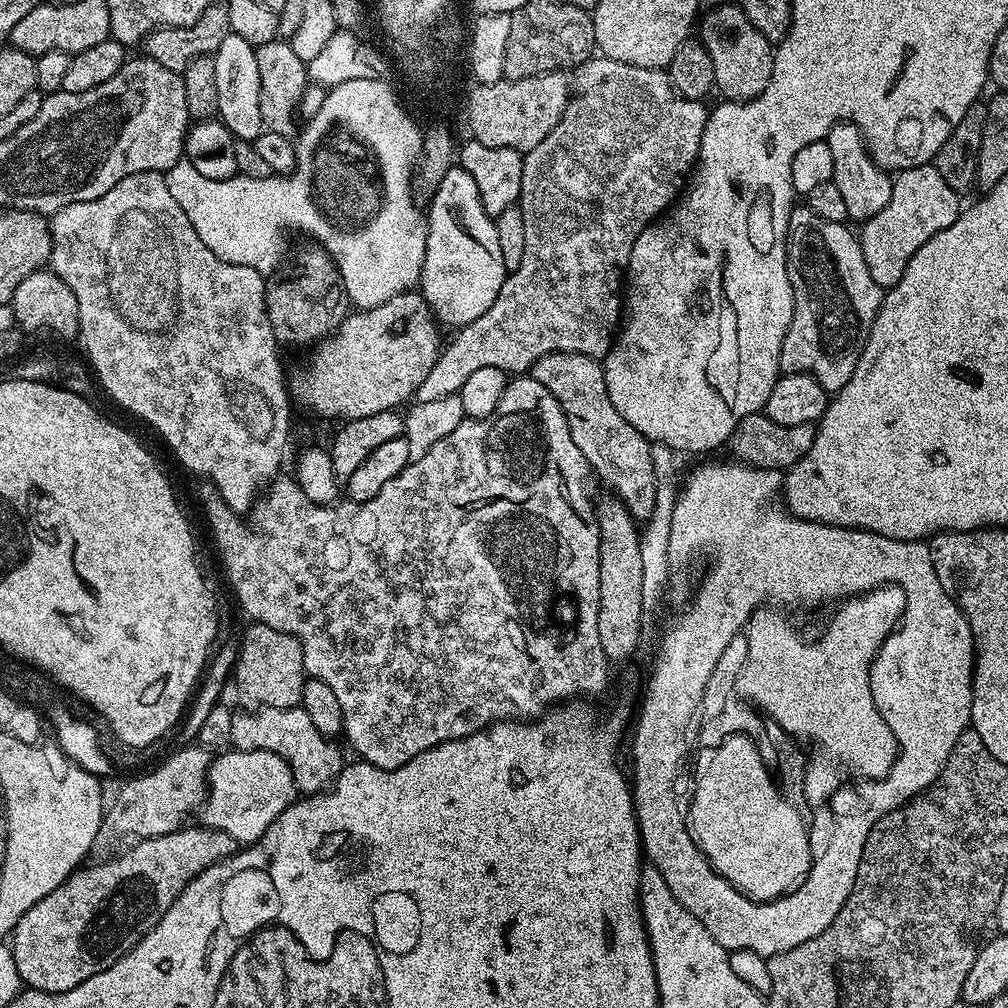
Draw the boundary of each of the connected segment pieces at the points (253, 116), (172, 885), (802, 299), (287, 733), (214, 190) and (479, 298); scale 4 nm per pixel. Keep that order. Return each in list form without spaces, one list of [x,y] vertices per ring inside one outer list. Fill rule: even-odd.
[[[229,32],[226,38],[222,38],[222,46],[212,56],[214,62],[214,79],[218,85],[218,119],[223,122],[237,141],[255,142],[260,133],[265,131],[262,122],[262,112],[258,106],[258,94],[260,93],[260,75],[258,74],[258,62],[256,48],[246,38],[238,38],[238,34]]]
[[[203,826],[188,827],[150,840],[137,839],[133,843],[136,845],[126,849],[121,856],[81,867],[63,884],[46,894],[46,898],[34,902],[34,906],[18,918],[16,929],[10,937],[10,947],[21,981],[28,988],[37,988],[40,992],[65,992],[74,990],[74,986],[86,982],[86,978],[94,978],[94,974],[114,966],[118,958],[125,956],[142,937],[154,930],[154,926],[158,926],[162,914],[170,910],[193,876],[205,872],[210,865],[237,851],[236,839],[230,834]],[[123,884],[128,884],[128,892],[116,892]]]
[[[796,206],[793,207],[788,219],[788,236],[784,240],[784,249],[786,250],[786,258],[788,259],[788,277],[790,278],[790,286],[794,294],[794,314],[792,315],[790,326],[786,330],[786,338],[782,342],[780,370],[781,373],[805,372],[806,374],[810,374],[829,394],[835,394],[839,388],[846,386],[846,382],[850,382],[850,374],[854,374],[854,366],[862,354],[865,342],[868,340],[872,323],[876,317],[876,311],[879,310],[882,299],[882,289],[876,285],[874,278],[870,278],[870,270],[866,270],[866,258],[862,258],[862,246],[860,245],[857,233],[855,231],[851,232],[848,227],[847,223],[826,222],[826,218],[818,218],[818,214],[814,214],[814,210],[810,210],[807,206]]]
[[[299,706],[294,708],[261,708],[259,710],[240,710],[232,717],[230,726],[232,735],[231,747],[237,752],[242,750],[266,750],[279,756],[292,758],[304,752],[304,736],[310,736],[316,743],[316,760],[291,761],[292,777],[296,783],[296,791],[300,794],[315,794],[323,792],[336,779],[340,769],[344,767],[345,757],[340,757],[340,752],[335,748],[329,737],[318,734],[318,726],[310,722],[310,714]]]
[[[182,158],[166,173],[164,181],[174,202],[178,202],[186,218],[190,218],[190,226],[194,226],[198,238],[206,242],[208,249],[218,259],[239,268],[250,266],[258,270],[261,276],[268,278],[282,263],[280,247],[284,244],[284,227],[292,220],[292,178],[288,174],[271,174],[266,178],[250,178],[237,174],[229,180],[215,180],[198,174],[192,163],[187,158]]]
[[[449,168],[431,196],[432,205],[426,208],[426,254],[420,271],[418,291],[441,325],[463,326],[474,322],[474,318],[482,318],[482,314],[486,314],[486,310],[494,306],[494,298],[498,298],[498,290],[502,290],[502,282],[510,269],[504,264],[502,249],[498,247],[496,221],[486,214],[482,198],[478,194],[478,185],[474,183],[474,178],[470,178],[465,168]]]

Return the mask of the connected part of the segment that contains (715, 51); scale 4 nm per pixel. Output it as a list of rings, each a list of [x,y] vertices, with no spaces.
[[[734,2],[720,4],[706,12],[698,24],[698,40],[710,54],[716,79],[715,87],[718,92],[720,88],[721,94],[724,95],[721,97],[725,101],[753,100],[755,96],[762,94],[762,90],[766,90],[770,82],[770,74],[774,70],[773,41],[767,40]]]

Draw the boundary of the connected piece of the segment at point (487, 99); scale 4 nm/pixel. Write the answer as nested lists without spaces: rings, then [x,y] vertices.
[[[563,71],[543,72],[530,78],[505,78],[493,84],[476,84],[467,94],[472,97],[468,128],[471,139],[495,148],[513,148],[515,152],[523,154],[538,146],[538,142],[542,142],[542,138],[554,130],[558,118],[562,118],[570,99],[570,80]]]

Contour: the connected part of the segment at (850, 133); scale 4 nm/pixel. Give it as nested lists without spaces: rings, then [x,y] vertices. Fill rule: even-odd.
[[[838,123],[828,132],[826,139],[830,146],[830,159],[834,162],[832,183],[838,186],[842,194],[848,220],[863,222],[874,218],[874,214],[878,214],[878,210],[882,210],[882,206],[890,202],[893,177],[872,159],[864,136],[856,125]]]

